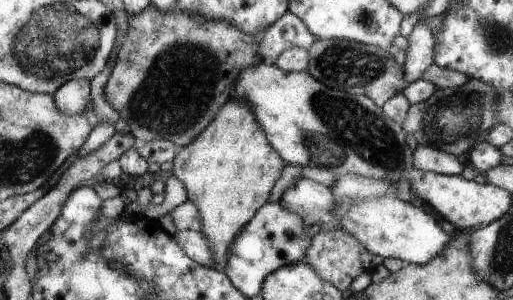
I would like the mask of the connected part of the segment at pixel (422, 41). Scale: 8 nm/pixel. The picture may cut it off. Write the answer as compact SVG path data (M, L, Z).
M410 35L407 38L409 49L403 71L408 85L421 79L422 73L434 63L434 39L432 35Z

